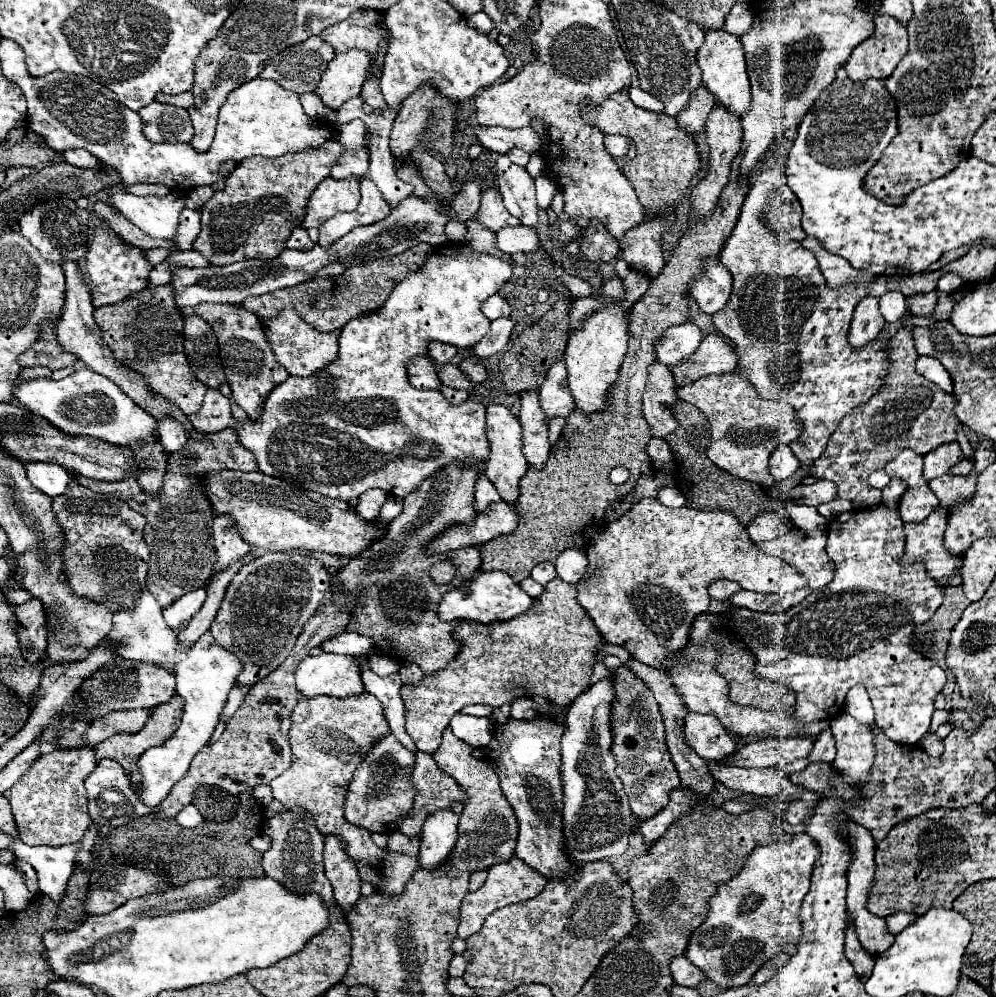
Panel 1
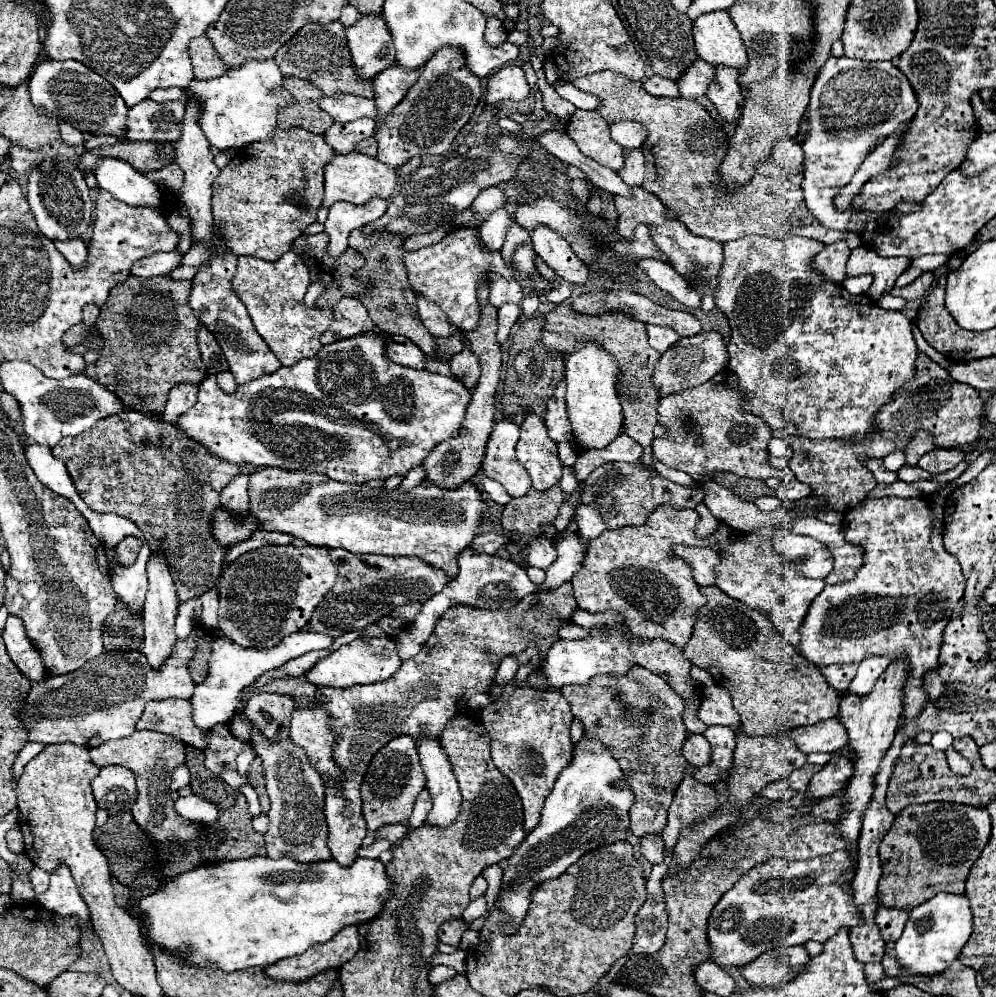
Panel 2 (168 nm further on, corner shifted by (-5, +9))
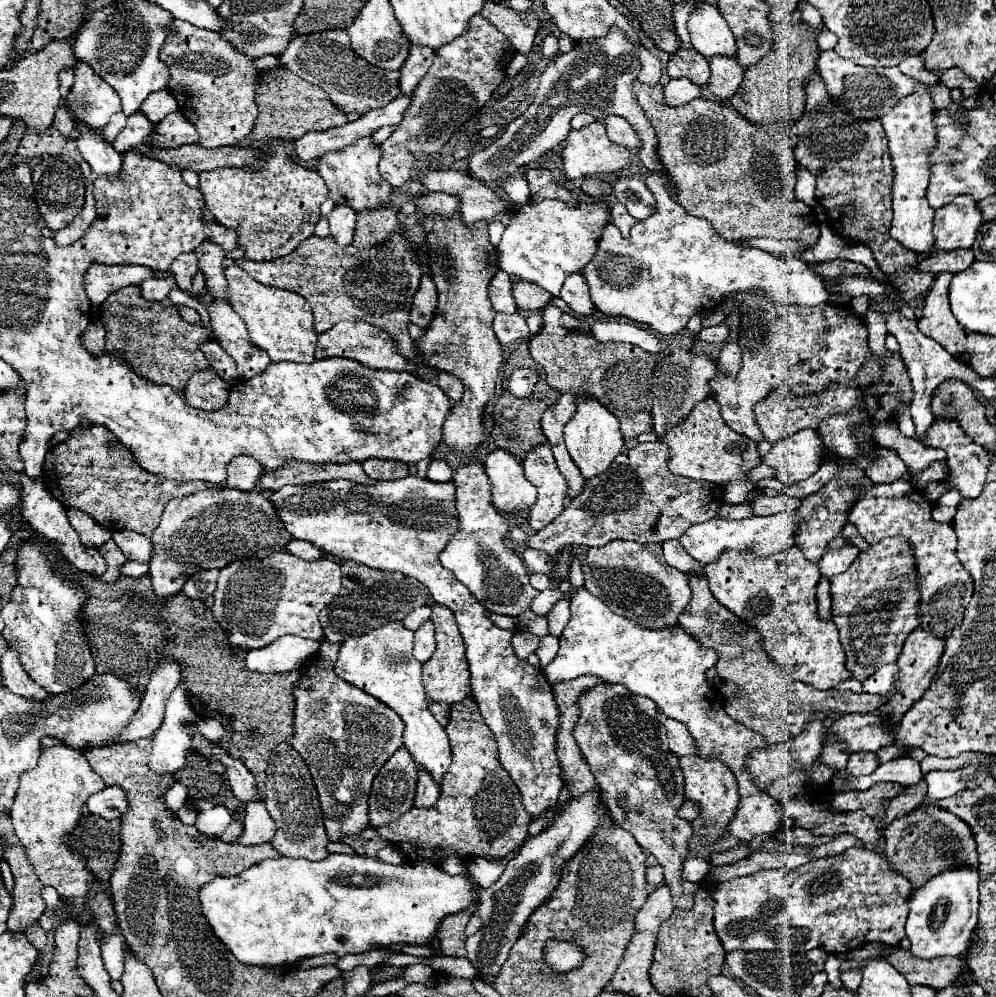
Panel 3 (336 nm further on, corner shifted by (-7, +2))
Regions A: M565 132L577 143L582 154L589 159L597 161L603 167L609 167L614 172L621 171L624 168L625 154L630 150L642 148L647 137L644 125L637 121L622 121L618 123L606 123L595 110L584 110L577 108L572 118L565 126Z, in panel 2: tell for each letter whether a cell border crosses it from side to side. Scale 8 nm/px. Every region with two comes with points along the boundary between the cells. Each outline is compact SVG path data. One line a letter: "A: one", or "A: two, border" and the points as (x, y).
A: two, border (609, 124), (610, 137), (626, 151)

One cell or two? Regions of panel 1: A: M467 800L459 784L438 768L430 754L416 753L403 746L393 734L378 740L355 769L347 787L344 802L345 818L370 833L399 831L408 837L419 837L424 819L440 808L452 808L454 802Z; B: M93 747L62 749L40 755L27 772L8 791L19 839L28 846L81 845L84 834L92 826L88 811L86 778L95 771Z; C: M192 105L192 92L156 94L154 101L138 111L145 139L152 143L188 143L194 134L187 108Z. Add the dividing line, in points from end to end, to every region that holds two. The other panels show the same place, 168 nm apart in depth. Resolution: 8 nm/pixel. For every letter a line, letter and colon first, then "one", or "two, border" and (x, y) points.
A: two, border (415, 753), (411, 776), (412, 785), (415, 790), (413, 805), (398, 824), (398, 830)
B: one
C: two, border (154, 101), (171, 103), (175, 106), (186, 108)

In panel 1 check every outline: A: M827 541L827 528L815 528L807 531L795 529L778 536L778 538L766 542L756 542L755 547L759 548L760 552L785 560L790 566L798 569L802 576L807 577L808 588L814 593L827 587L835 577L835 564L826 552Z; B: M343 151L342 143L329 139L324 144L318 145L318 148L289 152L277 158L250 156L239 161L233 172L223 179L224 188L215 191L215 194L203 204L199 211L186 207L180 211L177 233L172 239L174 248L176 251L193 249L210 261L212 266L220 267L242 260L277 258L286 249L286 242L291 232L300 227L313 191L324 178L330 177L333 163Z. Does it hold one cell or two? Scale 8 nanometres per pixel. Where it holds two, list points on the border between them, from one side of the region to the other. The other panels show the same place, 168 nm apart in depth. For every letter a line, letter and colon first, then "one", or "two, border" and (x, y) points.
A: one
B: two, border (199, 211), (199, 231), (191, 244), (193, 248)

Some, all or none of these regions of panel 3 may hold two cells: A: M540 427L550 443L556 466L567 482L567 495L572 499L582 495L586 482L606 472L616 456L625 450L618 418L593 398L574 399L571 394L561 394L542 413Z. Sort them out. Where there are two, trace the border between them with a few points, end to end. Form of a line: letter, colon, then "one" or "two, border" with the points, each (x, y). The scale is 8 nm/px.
A: two, border (575, 399), (574, 414), (563, 426), (562, 436), (569, 456), (586, 481)

